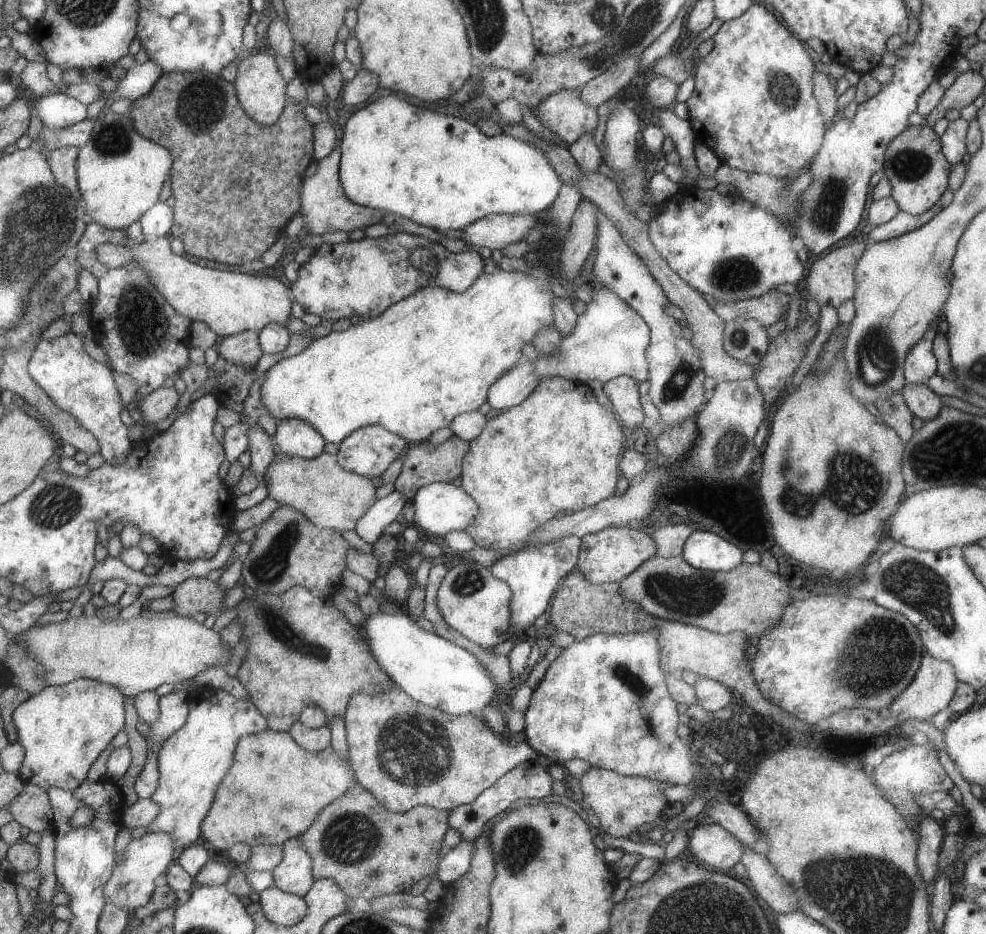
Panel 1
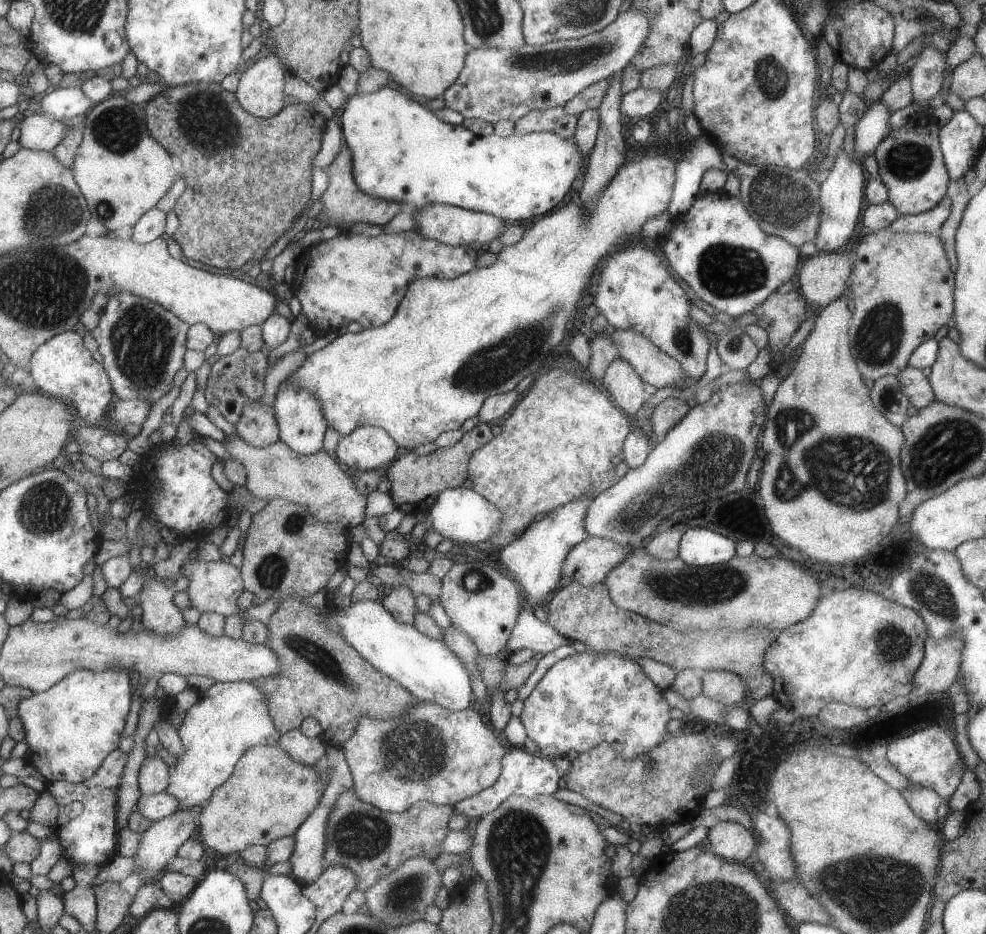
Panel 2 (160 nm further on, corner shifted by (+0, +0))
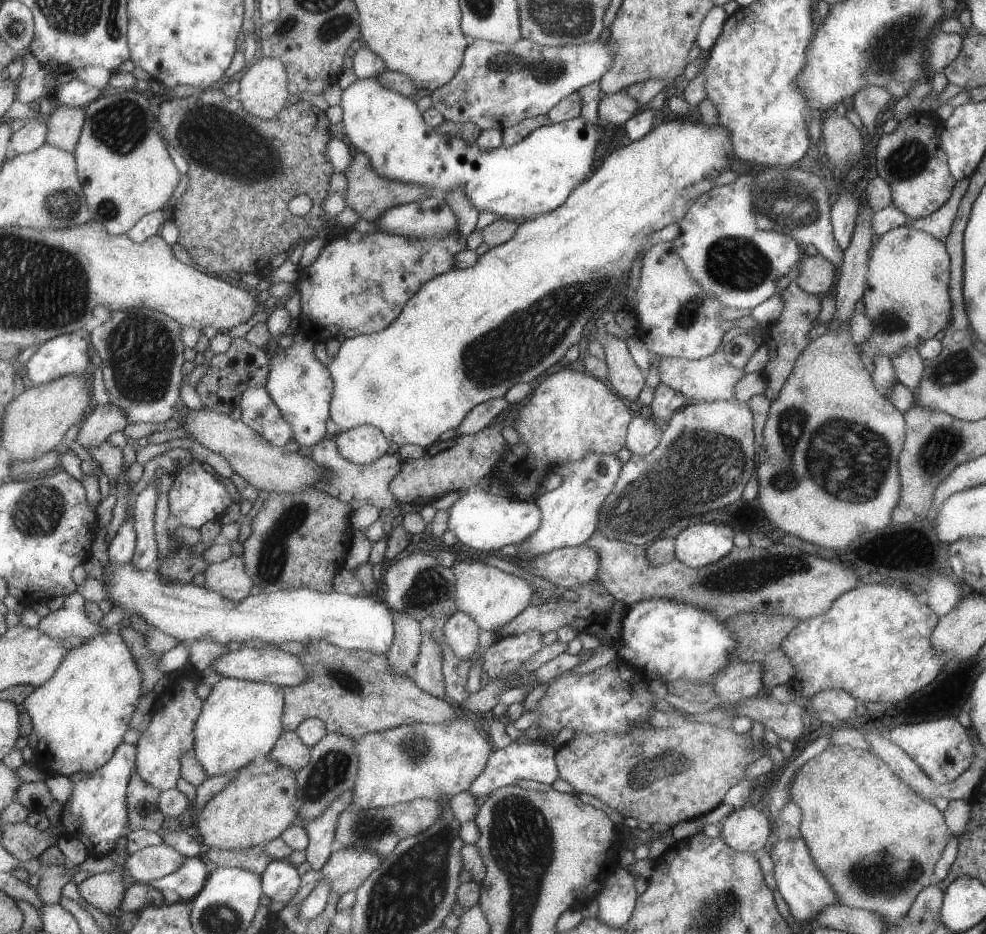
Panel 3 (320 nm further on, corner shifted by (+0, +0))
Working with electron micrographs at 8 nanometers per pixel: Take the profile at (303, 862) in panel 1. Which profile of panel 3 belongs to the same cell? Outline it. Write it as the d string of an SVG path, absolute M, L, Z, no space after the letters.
M352 789L346 790L329 805L323 816L305 825L310 836L306 848L307 861L315 870L321 870L337 849L336 832L340 816L353 803L353 796Z

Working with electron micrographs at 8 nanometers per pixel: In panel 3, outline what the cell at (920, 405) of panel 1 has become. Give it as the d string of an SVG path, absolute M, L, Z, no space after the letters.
M907 347L906 350L895 353L890 362L894 370L894 378L913 394L924 370L922 358L916 347Z

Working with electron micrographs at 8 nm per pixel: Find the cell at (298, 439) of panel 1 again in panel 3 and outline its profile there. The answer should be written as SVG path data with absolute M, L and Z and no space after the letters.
M297 333L293 336L293 344L286 349L278 349L270 364L272 372L266 382L269 394L277 406L292 422L294 428L293 440L302 447L312 448L327 435L327 420L331 416L331 403L334 397L334 378L329 365L323 364L315 356L317 340Z

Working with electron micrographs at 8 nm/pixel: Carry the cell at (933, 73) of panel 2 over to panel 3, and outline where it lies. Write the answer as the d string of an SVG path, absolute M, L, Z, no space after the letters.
M937 31L933 35L932 45L928 48L926 67L931 76L935 72L941 72L948 62L951 62L961 50L963 36L957 33L944 33Z

